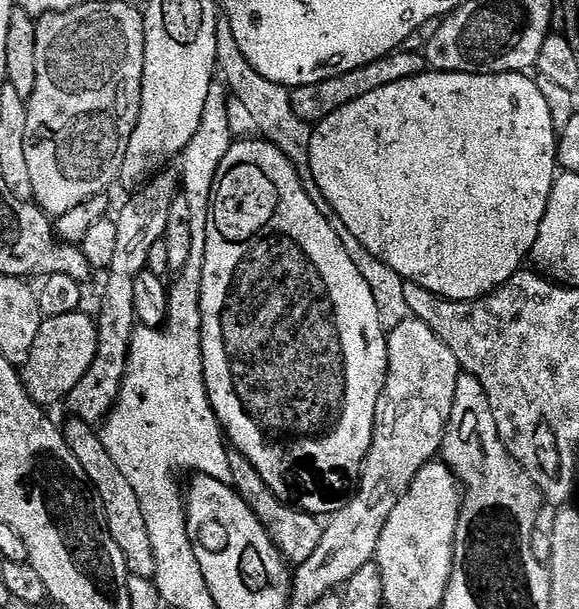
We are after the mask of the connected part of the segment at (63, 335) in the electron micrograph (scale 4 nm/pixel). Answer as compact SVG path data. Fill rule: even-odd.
M79 310L72 314L60 314L59 316L48 316L43 319L40 326L40 334L36 336L36 342L32 346L32 354L26 360L24 365L24 379L28 394L38 404L49 406L49 404L58 404L67 399L70 391L88 374L92 362L98 353L98 326L93 315L85 316L85 311Z

